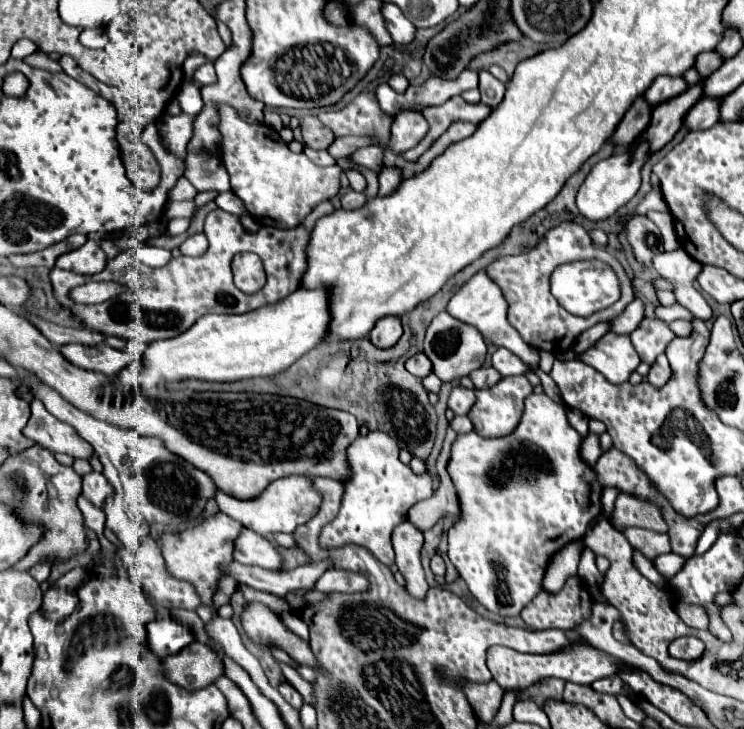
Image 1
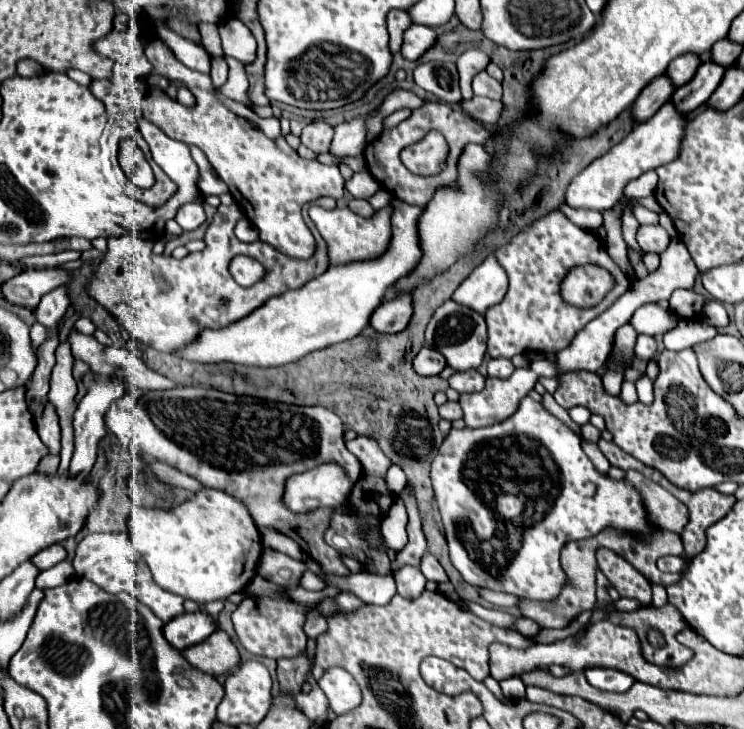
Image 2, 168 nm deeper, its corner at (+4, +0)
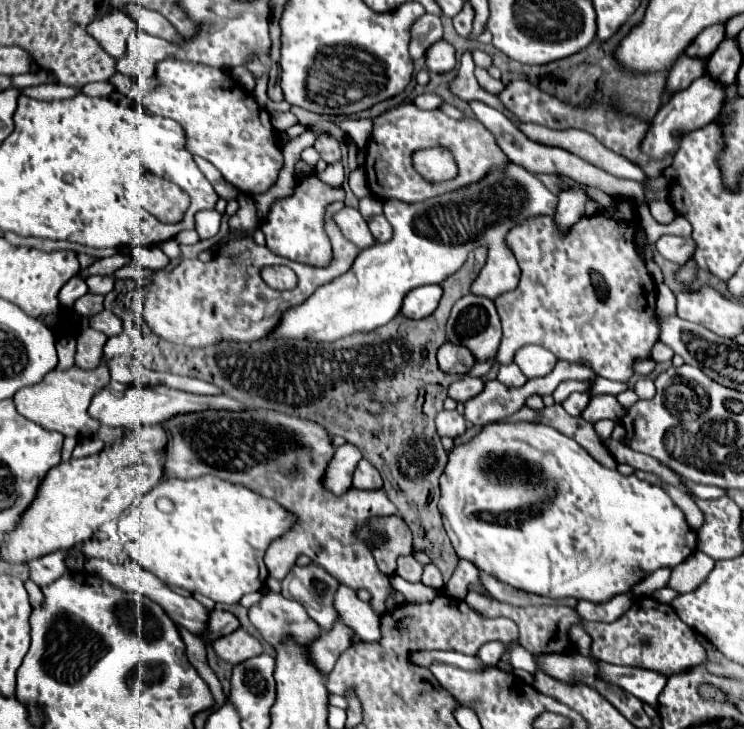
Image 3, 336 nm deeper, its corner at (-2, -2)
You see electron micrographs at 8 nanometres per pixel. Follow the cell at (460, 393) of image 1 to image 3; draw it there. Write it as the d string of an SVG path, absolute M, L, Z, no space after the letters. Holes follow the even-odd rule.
M440 411L436 415L436 431L440 437L460 437L466 431L466 421L458 411Z

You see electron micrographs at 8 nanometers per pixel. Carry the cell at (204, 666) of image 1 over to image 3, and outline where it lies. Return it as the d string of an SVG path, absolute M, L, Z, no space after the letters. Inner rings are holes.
M238 629L230 635L222 635L214 641L214 651L220 659L236 665L242 663L254 655L260 655L264 651L264 645L260 639L252 637L244 629Z

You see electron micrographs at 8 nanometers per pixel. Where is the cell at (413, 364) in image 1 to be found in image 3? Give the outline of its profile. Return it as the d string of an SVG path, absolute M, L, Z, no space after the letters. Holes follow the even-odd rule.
M444 343L438 351L438 365L446 373L468 373L476 363L476 357L470 349L456 345L456 343Z

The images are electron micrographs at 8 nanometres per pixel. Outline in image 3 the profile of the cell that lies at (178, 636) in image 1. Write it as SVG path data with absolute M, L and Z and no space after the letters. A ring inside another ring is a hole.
M214 609L210 615L210 627L206 633L206 641L214 641L222 635L228 635L240 627L240 621L230 613L230 611L220 611Z

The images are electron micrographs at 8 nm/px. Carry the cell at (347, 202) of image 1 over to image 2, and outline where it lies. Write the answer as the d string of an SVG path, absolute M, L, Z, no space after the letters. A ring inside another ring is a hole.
M352 199L352 201L348 203L348 207L350 207L354 213L362 215L362 217L370 217L370 215L374 213L372 205L370 205L366 199Z

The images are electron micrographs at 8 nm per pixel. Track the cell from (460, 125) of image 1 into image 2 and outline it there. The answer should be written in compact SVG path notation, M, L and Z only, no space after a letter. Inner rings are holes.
M434 101L434 103L424 103L422 107L414 109L410 113L408 119L404 119L402 123L398 123L394 129L390 131L382 131L380 137L376 137L374 141L368 141L366 149L364 149L364 157L366 157L366 167L372 173L372 177L380 183L380 187L388 189L388 193L392 193L394 197L410 203L410 205L420 205L424 207L424 203L428 203L428 199L432 197L432 193L442 187L442 185L452 185L452 181L456 181L456 161L458 155L462 151L462 147L466 143L482 143L488 147L488 151L494 151L494 143L490 143L492 131L482 125L480 121L464 115L462 111L454 109L452 105L444 103L444 101ZM430 129L438 129L446 141L448 141L448 157L446 157L446 169L440 171L438 175L414 175L412 171L408 171L404 167L404 163L400 161L400 151L416 141L420 141Z

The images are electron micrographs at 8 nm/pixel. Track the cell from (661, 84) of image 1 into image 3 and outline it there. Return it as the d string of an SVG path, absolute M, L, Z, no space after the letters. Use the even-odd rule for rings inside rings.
M718 23L714 27L706 27L706 31L702 31L702 35L698 35L694 39L694 43L690 43L690 47L686 47L686 55L708 59L710 53L724 39L724 31L726 31L726 23Z

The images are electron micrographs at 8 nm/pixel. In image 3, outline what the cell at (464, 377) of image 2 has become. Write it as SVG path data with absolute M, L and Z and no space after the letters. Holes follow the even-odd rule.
M464 375L460 377L458 381L454 381L448 389L448 397L458 401L458 403L466 403L468 399L472 399L474 395L478 395L484 387L484 381L480 377L470 377L470 375Z

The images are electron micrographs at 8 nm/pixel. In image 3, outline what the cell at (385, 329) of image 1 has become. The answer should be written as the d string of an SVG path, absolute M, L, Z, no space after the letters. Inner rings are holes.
M424 285L418 289L412 289L402 305L402 313L410 319L422 319L436 311L442 297L440 285Z

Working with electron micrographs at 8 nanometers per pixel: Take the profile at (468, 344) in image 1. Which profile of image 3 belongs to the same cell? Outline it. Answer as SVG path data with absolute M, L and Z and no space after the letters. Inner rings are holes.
M466 295L462 299L458 299L458 303L454 305L450 319L448 319L448 341L450 343L462 343L464 347L470 347L470 351L474 351L474 355L478 355L478 361L486 361L492 359L500 347L500 339L502 339L502 325L500 325L500 317L498 311L494 307L494 301L482 295Z

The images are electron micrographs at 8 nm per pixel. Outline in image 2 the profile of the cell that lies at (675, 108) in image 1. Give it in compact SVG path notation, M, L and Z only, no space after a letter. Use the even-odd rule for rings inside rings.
M710 61L708 63L702 63L698 67L696 75L692 77L692 81L688 81L686 85L682 85L682 87L678 87L674 91L674 95L670 97L670 103L682 115L694 111L702 103L706 103L706 99L714 93L714 89L718 87L724 71L726 71L724 67L714 65Z

